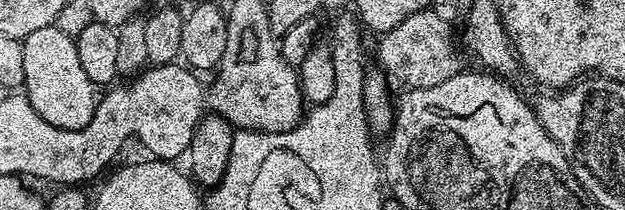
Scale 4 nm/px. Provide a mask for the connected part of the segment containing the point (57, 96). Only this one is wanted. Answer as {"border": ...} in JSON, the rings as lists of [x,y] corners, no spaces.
{"border":[[[53,24],[38,28],[38,32],[30,32],[30,36],[26,36],[22,41],[22,57],[26,67],[22,90],[30,100],[34,112],[38,112],[42,120],[58,128],[86,128],[96,111],[98,90],[92,85],[90,76],[86,76],[82,63],[78,61],[76,39],[66,36],[66,32],[58,32],[58,28]]]}

